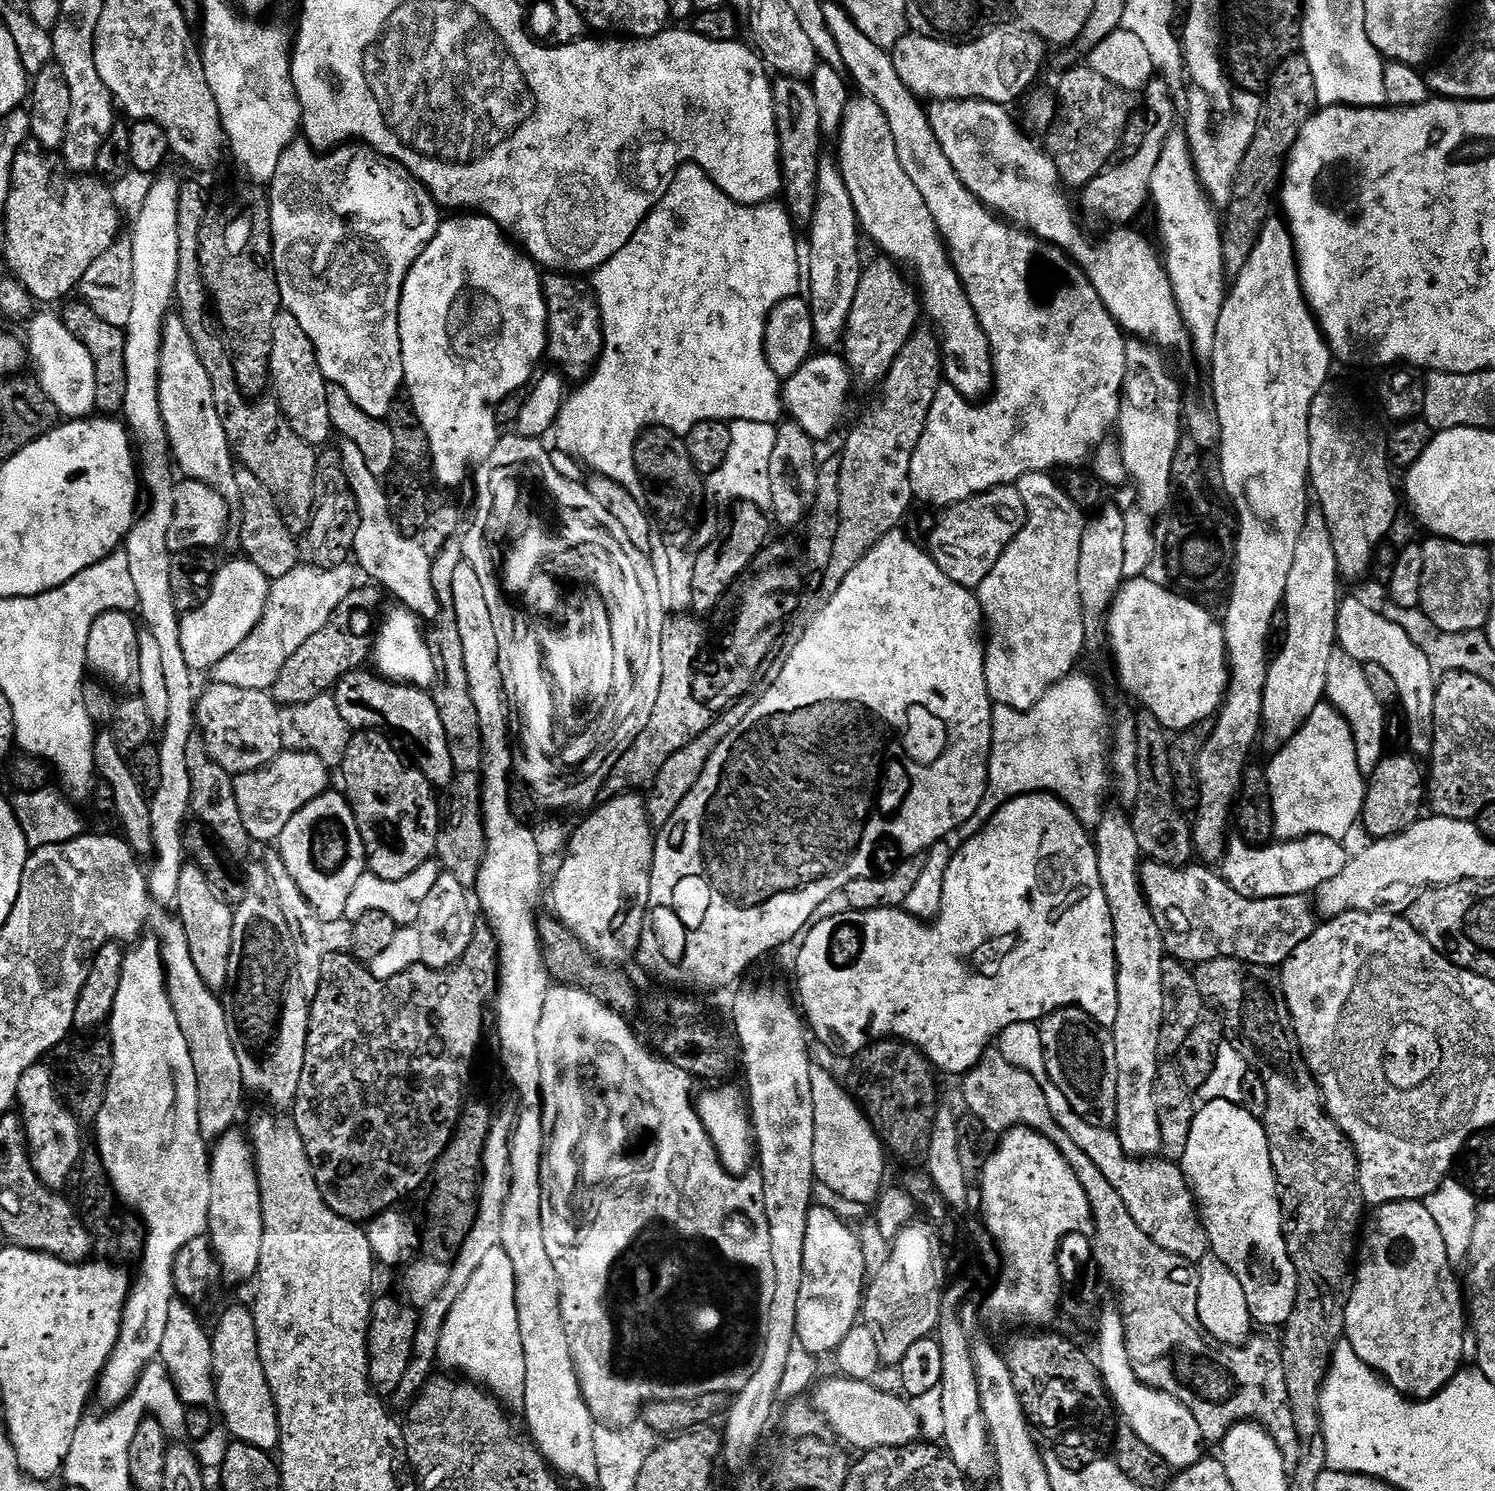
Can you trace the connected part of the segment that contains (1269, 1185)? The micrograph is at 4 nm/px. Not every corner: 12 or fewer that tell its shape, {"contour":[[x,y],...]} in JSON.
{"contour":[[1201,1103],[1182,1167],[1257,1325],[1296,1305],[1266,1130]]}

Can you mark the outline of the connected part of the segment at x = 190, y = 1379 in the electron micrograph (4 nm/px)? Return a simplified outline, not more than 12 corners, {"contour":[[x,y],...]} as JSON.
{"contour":[[170,1302],[159,1347],[187,1407],[215,1403],[211,1335],[195,1307]]}

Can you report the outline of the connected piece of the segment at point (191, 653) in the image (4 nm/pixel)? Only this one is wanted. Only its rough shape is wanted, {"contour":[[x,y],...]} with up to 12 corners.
{"contour":[[247,558],[221,563],[180,621],[182,654],[211,670],[238,650],[270,587]]}

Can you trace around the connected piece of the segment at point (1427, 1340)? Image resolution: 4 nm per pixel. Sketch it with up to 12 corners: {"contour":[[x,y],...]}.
{"contour":[[1427,1203],[1370,1216],[1346,1343],[1403,1396],[1465,1359],[1466,1304]]}

